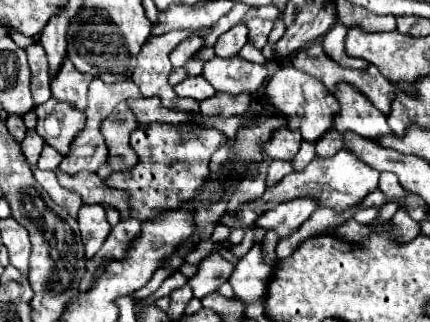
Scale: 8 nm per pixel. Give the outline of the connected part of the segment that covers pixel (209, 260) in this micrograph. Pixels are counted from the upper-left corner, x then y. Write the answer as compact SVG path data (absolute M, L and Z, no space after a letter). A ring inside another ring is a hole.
M211 252L197 264L197 274L189 278L187 284L191 286L195 298L203 298L215 292L233 272L233 264L227 262L219 252Z

